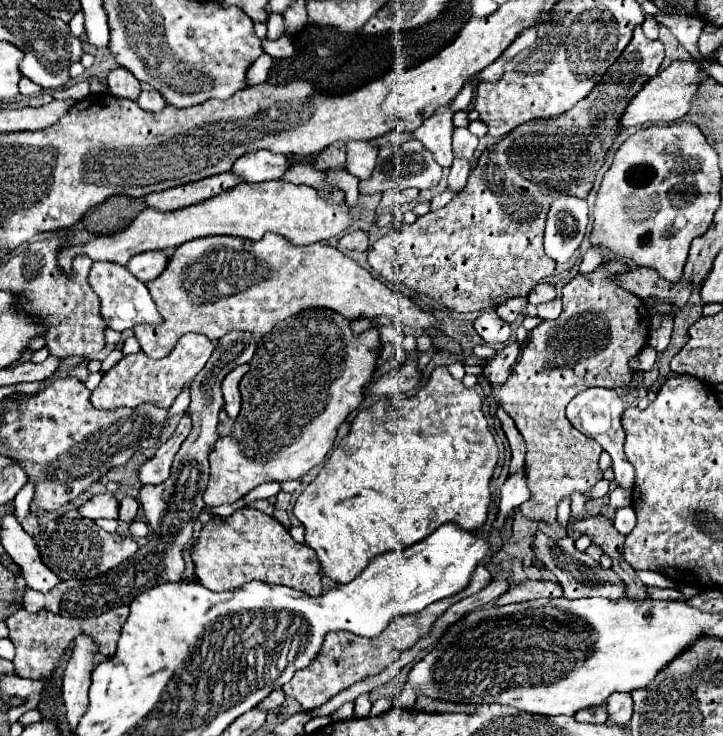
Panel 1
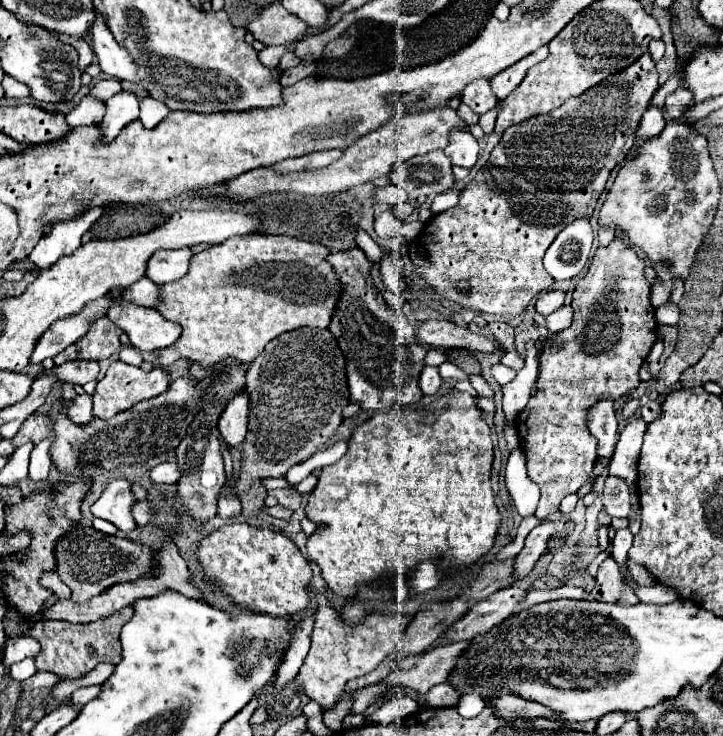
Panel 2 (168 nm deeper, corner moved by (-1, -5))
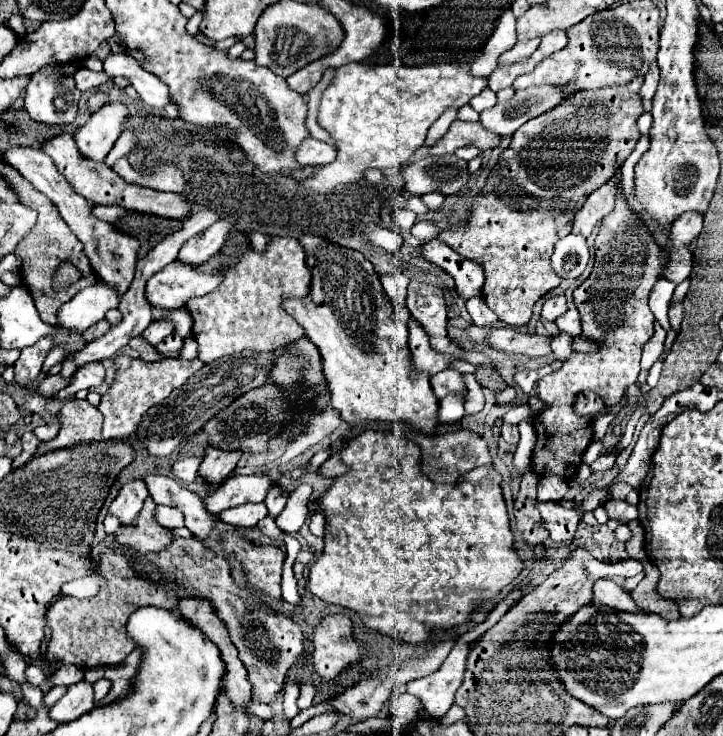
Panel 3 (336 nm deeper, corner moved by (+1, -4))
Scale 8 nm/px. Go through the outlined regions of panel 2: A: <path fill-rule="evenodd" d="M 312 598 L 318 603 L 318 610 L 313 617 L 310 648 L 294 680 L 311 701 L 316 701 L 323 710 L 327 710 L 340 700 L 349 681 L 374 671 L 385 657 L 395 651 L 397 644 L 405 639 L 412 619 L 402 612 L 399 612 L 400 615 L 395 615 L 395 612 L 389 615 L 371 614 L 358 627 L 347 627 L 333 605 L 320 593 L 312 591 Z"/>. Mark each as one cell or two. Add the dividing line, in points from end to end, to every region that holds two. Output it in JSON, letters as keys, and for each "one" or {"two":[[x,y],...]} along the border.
{"A":"one"}

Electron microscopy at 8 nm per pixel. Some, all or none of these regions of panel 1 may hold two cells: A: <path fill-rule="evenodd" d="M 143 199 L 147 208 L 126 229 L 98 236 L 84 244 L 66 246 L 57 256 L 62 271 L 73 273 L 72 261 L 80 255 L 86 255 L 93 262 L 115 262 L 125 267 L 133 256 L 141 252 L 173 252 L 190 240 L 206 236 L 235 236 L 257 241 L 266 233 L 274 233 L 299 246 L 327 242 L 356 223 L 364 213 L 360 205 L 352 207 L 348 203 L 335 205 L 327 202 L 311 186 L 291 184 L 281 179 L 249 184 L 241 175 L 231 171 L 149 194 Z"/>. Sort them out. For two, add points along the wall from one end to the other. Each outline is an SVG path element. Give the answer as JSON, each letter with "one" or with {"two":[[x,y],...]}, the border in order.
{"A":{"two":[[244,183],[186,207],[168,211],[147,207]]}}

